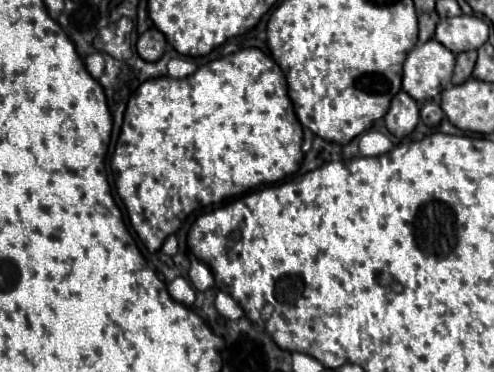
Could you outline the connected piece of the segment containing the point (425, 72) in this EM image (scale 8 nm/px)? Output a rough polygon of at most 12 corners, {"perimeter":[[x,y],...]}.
{"perimeter":[[436,39],[404,61],[402,89],[416,101],[450,87],[456,55]]}

